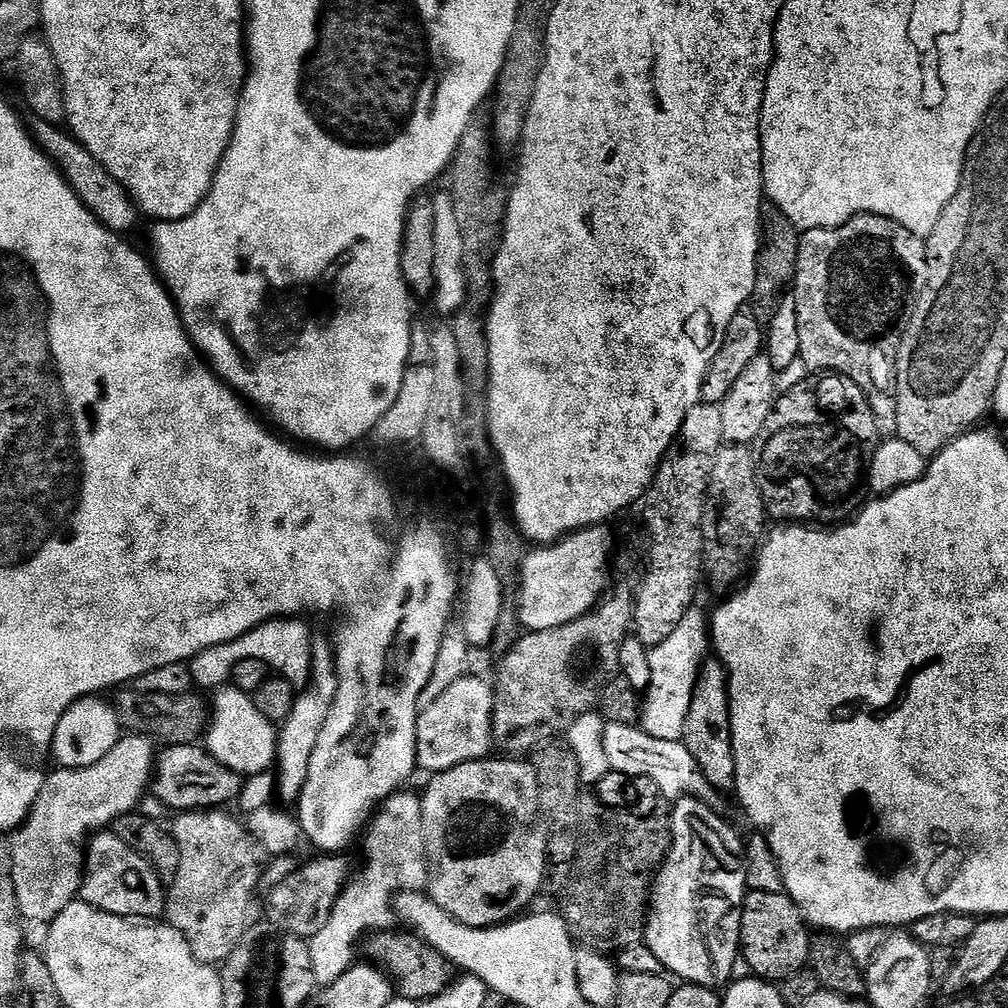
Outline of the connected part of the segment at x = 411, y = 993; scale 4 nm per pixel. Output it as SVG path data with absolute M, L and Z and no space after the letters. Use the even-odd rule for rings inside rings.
M381 930L363 941L362 952L381 972L387 972L395 991L403 999L423 1002L445 992L454 979L454 964L445 953L434 950L426 940L411 931Z

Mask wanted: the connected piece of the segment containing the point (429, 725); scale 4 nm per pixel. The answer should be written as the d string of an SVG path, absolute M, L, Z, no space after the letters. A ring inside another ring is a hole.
M475 674L464 676L446 694L440 695L437 700L424 712L416 717L416 763L421 769L425 768L428 774L445 772L459 764L465 764L471 760L482 760L493 751L492 739L492 711L496 705L494 688L491 683L479 680Z

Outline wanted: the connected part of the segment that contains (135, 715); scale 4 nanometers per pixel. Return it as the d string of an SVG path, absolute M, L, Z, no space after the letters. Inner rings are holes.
M120 690L115 693L114 707L120 716L121 725L125 729L136 734L143 734L161 745L171 746L174 744L197 743L207 733L210 723L210 708L200 696L171 696L168 692L148 692L143 696L140 692L128 692L132 690Z

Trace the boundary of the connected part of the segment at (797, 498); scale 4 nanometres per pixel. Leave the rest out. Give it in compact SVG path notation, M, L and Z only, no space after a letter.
M841 372L808 374L796 384L800 392L781 395L772 407L766 426L754 441L752 457L756 481L764 499L767 515L776 522L795 522L805 526L836 526L847 521L861 507L856 495L865 483L868 465L882 443L868 395Z

